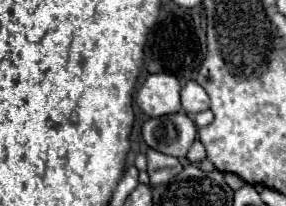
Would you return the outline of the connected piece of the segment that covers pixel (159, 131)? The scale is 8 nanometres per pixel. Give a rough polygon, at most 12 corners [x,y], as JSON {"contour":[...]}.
{"contour":[[185,113],[143,123],[147,147],[185,157],[195,123]]}

